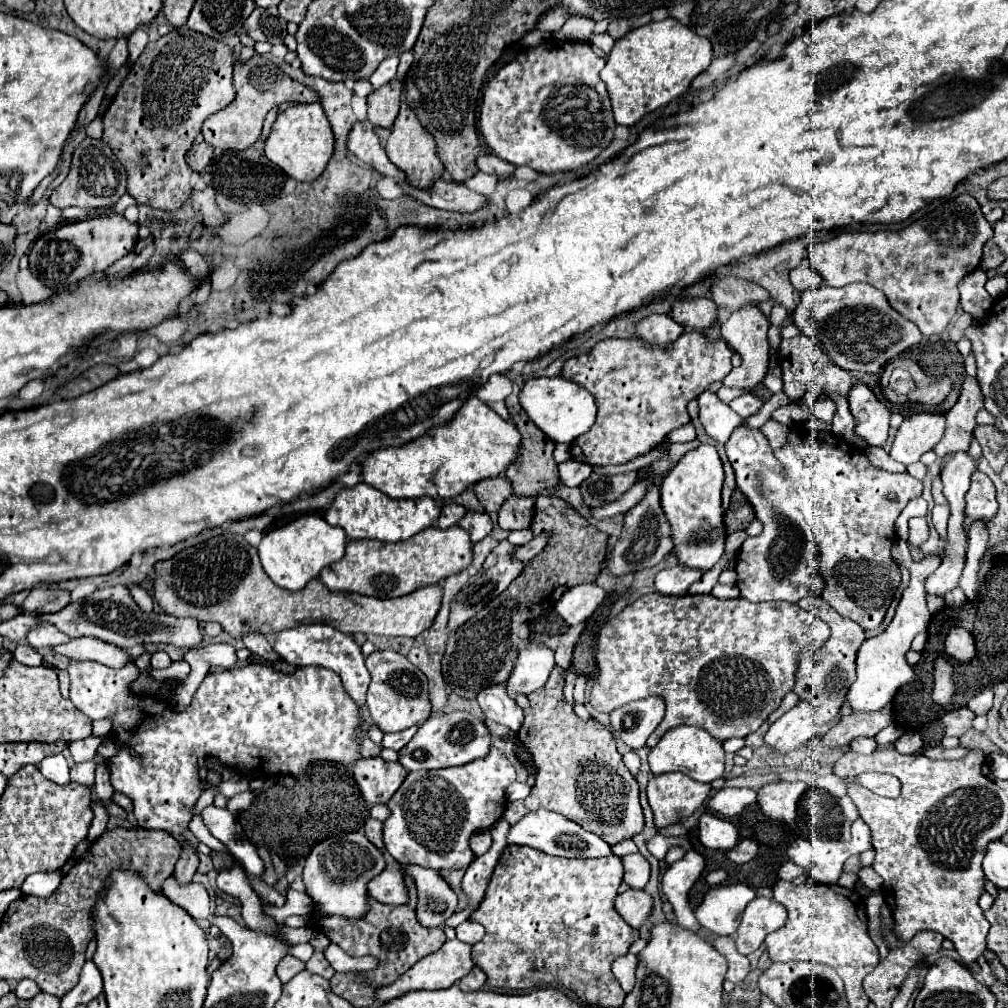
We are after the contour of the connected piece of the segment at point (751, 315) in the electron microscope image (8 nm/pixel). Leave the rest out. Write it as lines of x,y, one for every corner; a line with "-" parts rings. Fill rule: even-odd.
743,304
737,312
733,312
723,324
721,324
721,336
729,344
733,352
741,356
741,368
733,368
723,384
730,388
747,388
751,390
757,386
763,376
767,374
767,364
769,364
769,340
767,340
767,330
771,322
769,318
759,310
757,304

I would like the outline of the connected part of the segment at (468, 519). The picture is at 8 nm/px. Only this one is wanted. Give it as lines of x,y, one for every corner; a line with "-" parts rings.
467,512
467,514
459,520
459,526
469,532
471,542
483,540
483,538
491,532
491,528
493,528
491,518
489,518
487,512

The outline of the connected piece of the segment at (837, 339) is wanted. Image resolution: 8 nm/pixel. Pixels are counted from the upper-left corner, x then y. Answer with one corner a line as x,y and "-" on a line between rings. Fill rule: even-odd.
847,284
843,288
819,286
807,290
793,312
793,320
805,336
823,342
831,362
849,372
881,374
887,362
921,340
919,328
897,314
885,294
871,284

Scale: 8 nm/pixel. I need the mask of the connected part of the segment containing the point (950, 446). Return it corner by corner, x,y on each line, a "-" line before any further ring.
967,376
963,382
963,390
961,390
957,404
945,414
947,430
945,430
943,440
933,448
933,452
943,458
953,452
969,450
973,428
977,426
975,416
981,408
983,408
981,386
979,386
977,378

